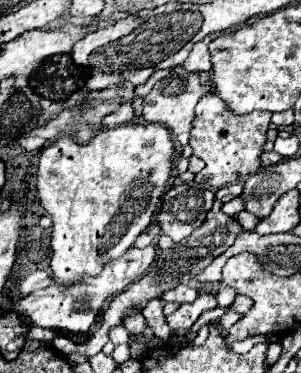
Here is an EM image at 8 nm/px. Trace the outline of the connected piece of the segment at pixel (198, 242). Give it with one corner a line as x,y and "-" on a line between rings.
215,199
213,209
209,211
205,223
203,223
197,231
193,231
193,235
189,235
189,239
183,239
181,243
175,243
171,249
161,251
161,255
157,257
157,263
153,263
153,267
151,267
153,271
149,271
149,275
145,275
145,279
139,279
137,283
133,283
133,287
129,287
129,289
123,291
121,295
113,297
111,303
109,303
109,309
103,313
101,329
89,339
89,343
77,345
75,351
77,351
77,353
85,353
85,355
89,355
89,357
95,355
95,353
99,353
101,347
109,341
109,337
107,337
109,329
115,327
115,325
123,325
121,319
123,319
123,315
133,313
133,305
139,305
139,307
143,309
149,299
161,297
169,287
177,287
177,283
195,285
195,283
191,281
193,275
199,275
215,257
219,257
223,251
227,251
227,249
235,243
237,235
241,235
241,231
243,231
243,227
235,221
235,217
225,215
225,213
221,211
221,207
223,207
223,203
221,203
219,199

